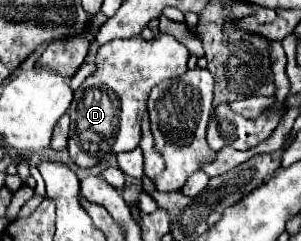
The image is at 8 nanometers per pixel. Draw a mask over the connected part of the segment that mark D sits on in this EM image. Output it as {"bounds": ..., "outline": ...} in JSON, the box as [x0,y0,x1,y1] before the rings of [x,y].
{"bounds":[67,34,189,168],"outline":[[[159,34],[155,40],[133,36],[99,46],[95,58],[99,70],[75,90],[69,108],[71,132],[67,150],[75,166],[93,168],[107,158],[107,152],[119,154],[137,148],[141,140],[141,116],[151,88],[165,78],[181,76],[187,70],[189,56],[189,50],[169,34]]]}

